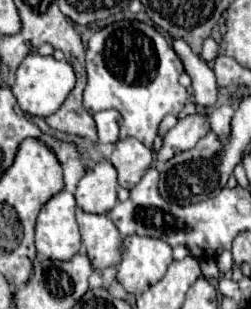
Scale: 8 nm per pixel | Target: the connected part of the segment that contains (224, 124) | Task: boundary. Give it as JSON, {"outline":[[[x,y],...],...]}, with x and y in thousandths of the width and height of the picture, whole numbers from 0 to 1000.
{"outline":[[[869,343],[821,369],[829,395],[837,395],[837,427],[853,427],[876,447],[876,460],[908,460],[908,447],[916,447],[924,369],[932,369],[924,343]]]}

